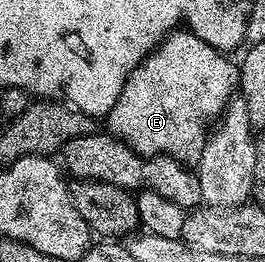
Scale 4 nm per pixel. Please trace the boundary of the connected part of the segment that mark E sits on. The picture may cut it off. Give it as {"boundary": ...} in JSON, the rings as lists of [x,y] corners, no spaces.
{"boundary":[[[175,30],[170,36],[166,36],[161,43],[151,51],[150,56],[146,60],[143,60],[138,64],[134,70],[129,74],[129,78],[125,82],[125,86],[121,90],[121,94],[117,98],[117,102],[114,106],[107,111],[105,117],[106,131],[112,136],[119,137],[120,140],[131,145],[136,152],[141,156],[172,156],[175,160],[182,160],[184,162],[198,157],[203,148],[203,144],[206,142],[209,129],[212,127],[213,122],[218,121],[226,110],[228,104],[236,95],[239,86],[239,69],[236,61],[230,55],[219,52],[213,46],[209,46],[209,42],[205,42],[201,38],[197,38],[189,30]]]}

